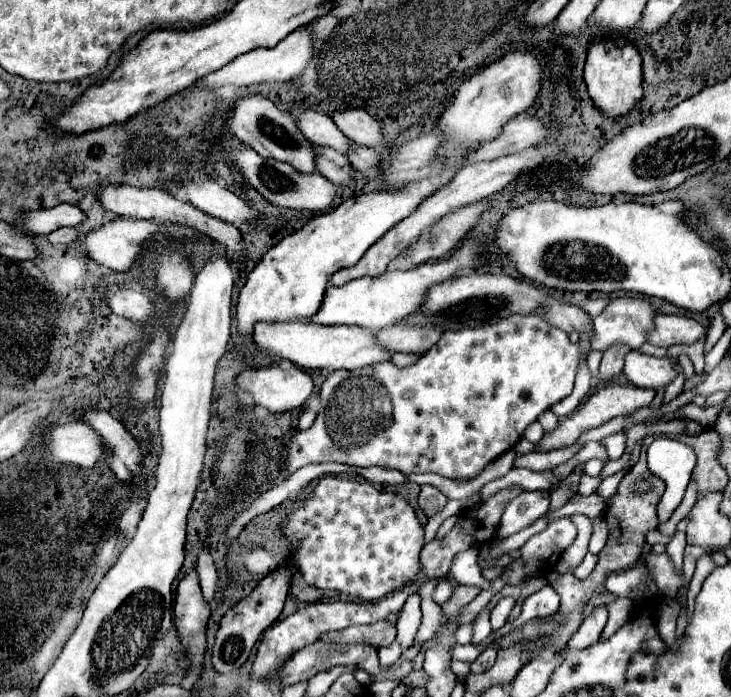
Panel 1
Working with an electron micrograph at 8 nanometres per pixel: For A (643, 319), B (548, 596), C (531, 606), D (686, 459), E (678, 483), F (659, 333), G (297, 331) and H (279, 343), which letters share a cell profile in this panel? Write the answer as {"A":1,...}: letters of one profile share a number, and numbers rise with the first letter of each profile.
{"A":1,"B":2,"C":2,"D":3,"E":3,"F":4,"G":5,"H":5}

